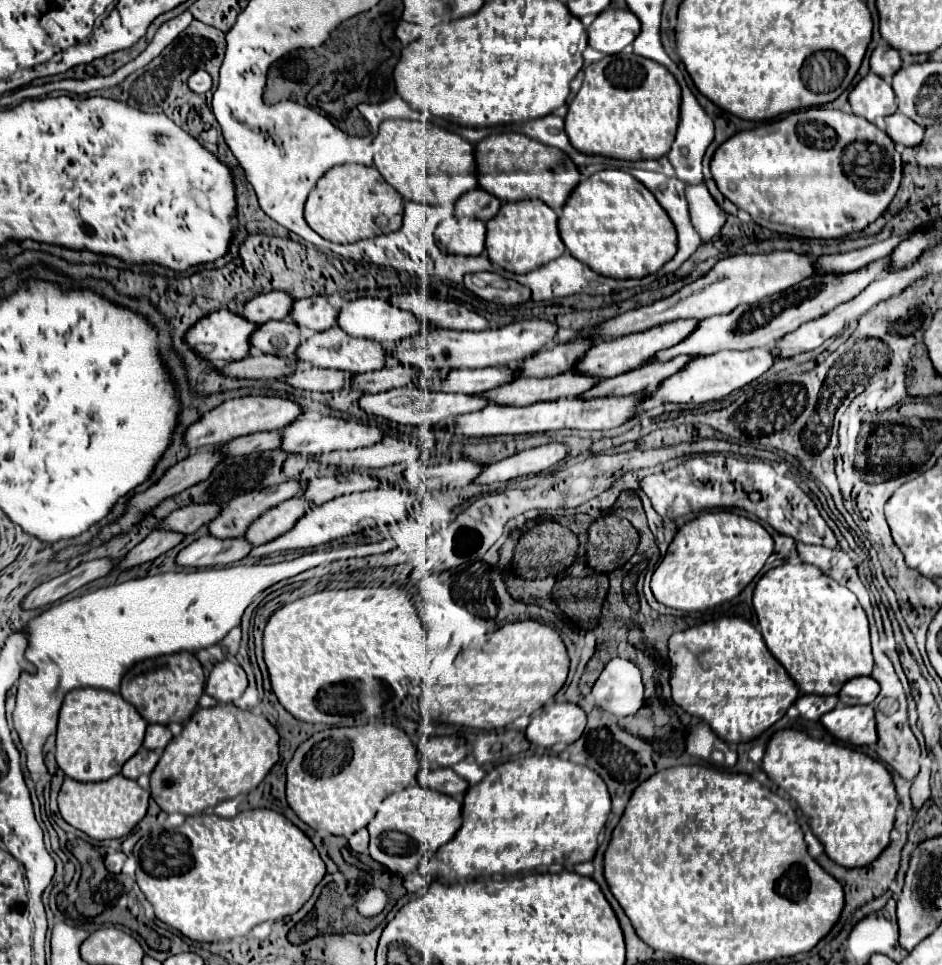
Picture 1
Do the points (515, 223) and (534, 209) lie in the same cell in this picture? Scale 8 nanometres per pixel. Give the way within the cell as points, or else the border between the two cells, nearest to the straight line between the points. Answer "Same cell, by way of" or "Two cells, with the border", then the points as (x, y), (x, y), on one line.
Same cell, by way of (525, 219)

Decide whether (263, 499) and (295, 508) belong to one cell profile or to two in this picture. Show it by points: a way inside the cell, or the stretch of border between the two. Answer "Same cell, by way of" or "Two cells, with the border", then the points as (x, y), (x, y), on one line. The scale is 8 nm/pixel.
Two cells, with the border (245, 537), (249, 526), (257, 518), (260, 518), (271, 508), (278, 506), (281, 502), (299, 496)

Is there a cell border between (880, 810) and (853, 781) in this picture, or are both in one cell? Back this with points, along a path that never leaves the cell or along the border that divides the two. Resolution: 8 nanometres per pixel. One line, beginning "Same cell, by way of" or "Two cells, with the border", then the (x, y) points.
Same cell, by way of (868, 795)

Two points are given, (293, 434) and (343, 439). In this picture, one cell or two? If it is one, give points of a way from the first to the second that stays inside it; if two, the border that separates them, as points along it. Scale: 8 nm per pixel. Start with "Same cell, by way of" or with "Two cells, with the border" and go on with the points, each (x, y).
Same cell, by way of (318, 436)

